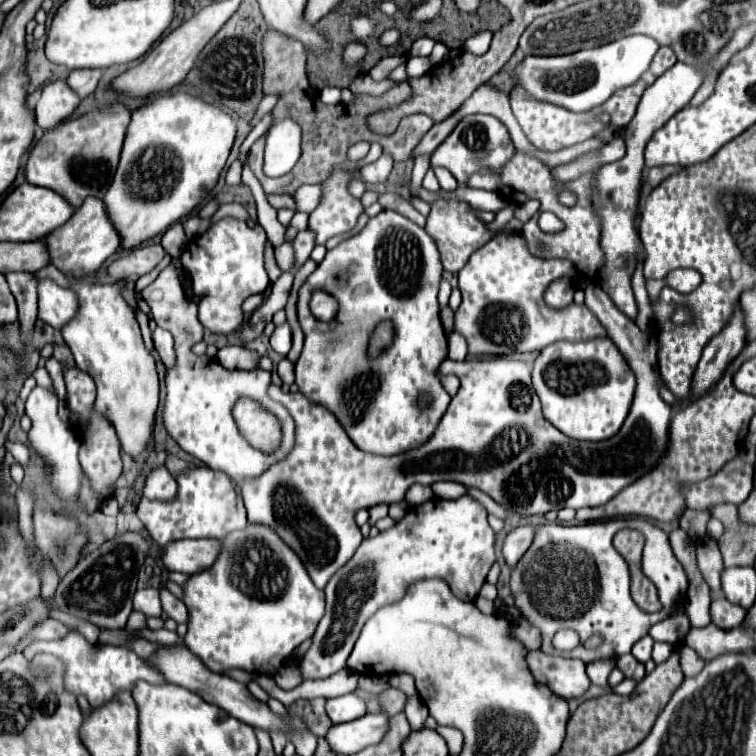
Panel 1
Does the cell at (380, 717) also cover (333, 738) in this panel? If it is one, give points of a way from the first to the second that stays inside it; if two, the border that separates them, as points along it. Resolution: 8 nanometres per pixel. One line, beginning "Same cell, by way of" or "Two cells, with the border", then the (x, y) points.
Same cell, by way of (356, 733)

